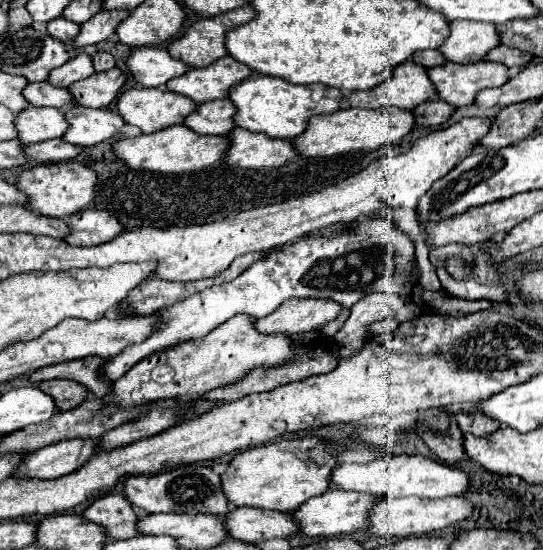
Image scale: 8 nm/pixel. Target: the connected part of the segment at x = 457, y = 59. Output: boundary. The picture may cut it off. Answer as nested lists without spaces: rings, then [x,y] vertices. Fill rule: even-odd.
[[[452,21],[450,35],[440,47],[440,53],[454,63],[482,61],[488,49],[498,47],[496,25],[482,21]]]

